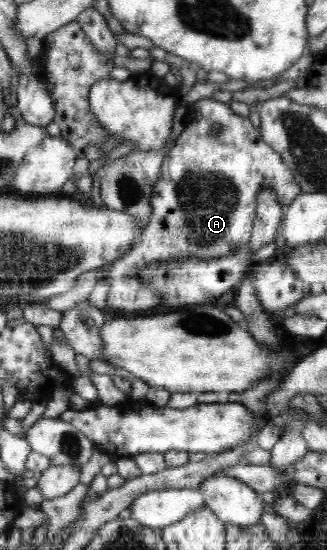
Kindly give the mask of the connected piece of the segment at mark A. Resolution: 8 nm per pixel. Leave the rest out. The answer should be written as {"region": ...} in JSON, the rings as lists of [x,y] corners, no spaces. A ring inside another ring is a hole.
{"region":[[[202,99],[192,103],[185,116],[182,134],[163,160],[159,179],[152,189],[154,212],[138,243],[109,267],[80,275],[68,292],[52,296],[45,306],[66,312],[76,304],[86,302],[95,283],[103,278],[109,284],[106,315],[134,316],[152,312],[161,296],[151,286],[143,286],[137,279],[137,272],[150,263],[176,256],[209,259],[239,251],[250,242],[256,214],[255,199],[264,189],[274,189],[284,208],[301,193],[284,159],[264,142],[261,129],[254,128],[250,118],[235,114],[230,105],[218,100]]]}

